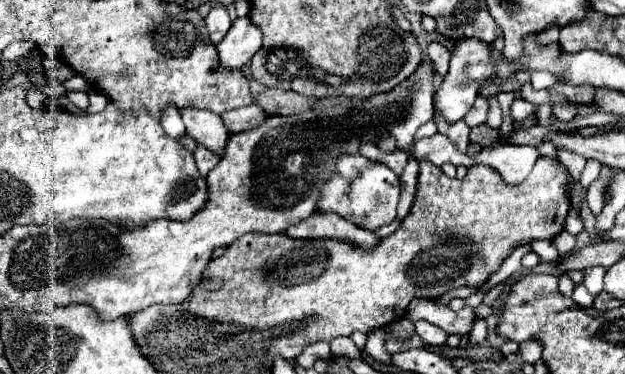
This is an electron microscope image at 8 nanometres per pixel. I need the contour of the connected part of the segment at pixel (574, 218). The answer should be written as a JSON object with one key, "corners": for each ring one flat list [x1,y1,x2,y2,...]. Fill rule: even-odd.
{"corners":[[570,209,568,217,566,217,566,225,564,225,564,229,568,229,568,231,574,233,574,235,586,229,586,227,584,227,584,221,582,221,582,217,580,217,580,213,578,213,576,209]]}

